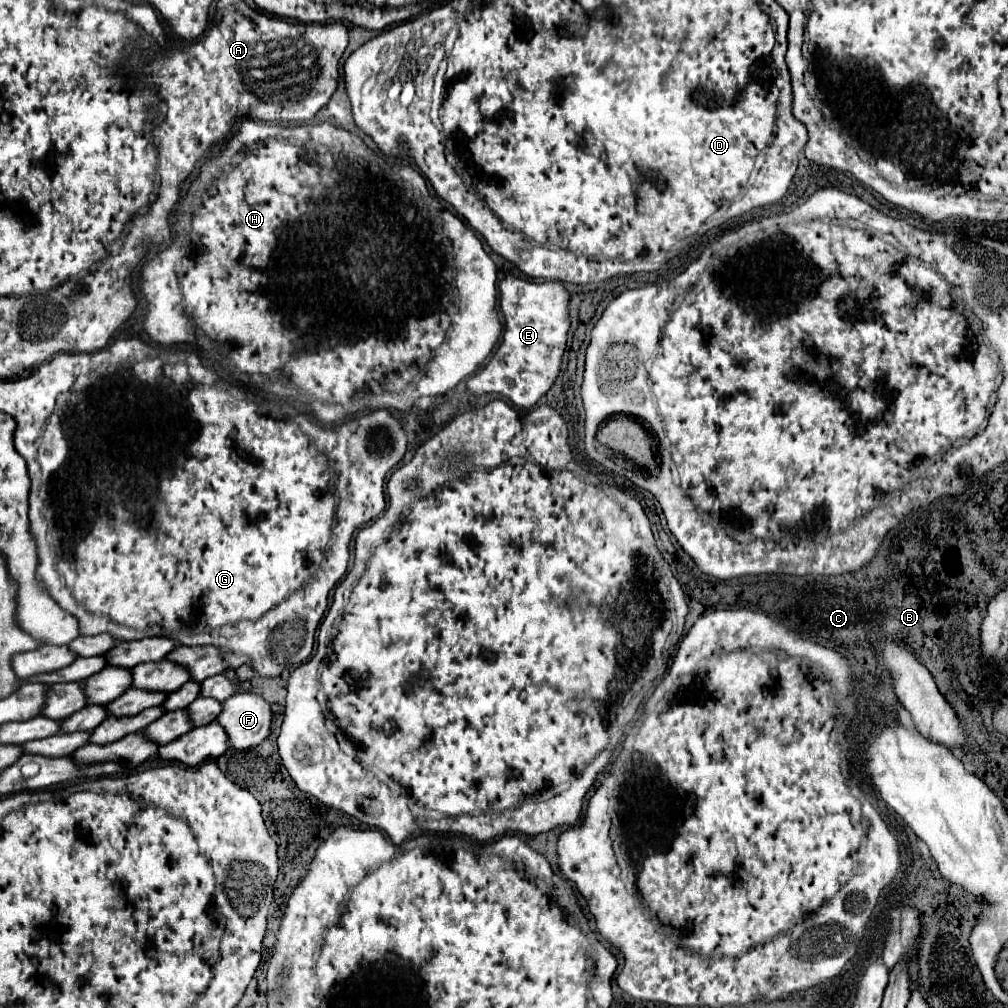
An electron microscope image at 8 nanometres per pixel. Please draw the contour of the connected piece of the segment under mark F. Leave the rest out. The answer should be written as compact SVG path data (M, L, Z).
M235 693L223 701L217 723L225 729L229 747L251 749L259 745L271 729L271 707L255 693Z

